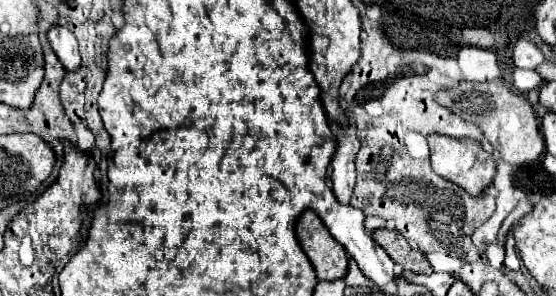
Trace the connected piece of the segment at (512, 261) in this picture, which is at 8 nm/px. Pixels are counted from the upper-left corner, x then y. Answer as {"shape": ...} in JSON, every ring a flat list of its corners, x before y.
{"shape":[[509,233,507,235,507,245,505,245,505,263,503,263,507,269,511,269,511,271,519,271,519,265,521,265,521,261,519,261,519,257,517,257,517,253,515,253,515,239,513,239,513,235]]}

